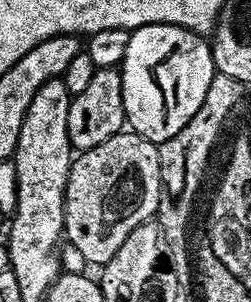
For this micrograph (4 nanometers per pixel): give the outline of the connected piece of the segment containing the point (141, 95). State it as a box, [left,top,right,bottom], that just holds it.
[119,24,217,146]

